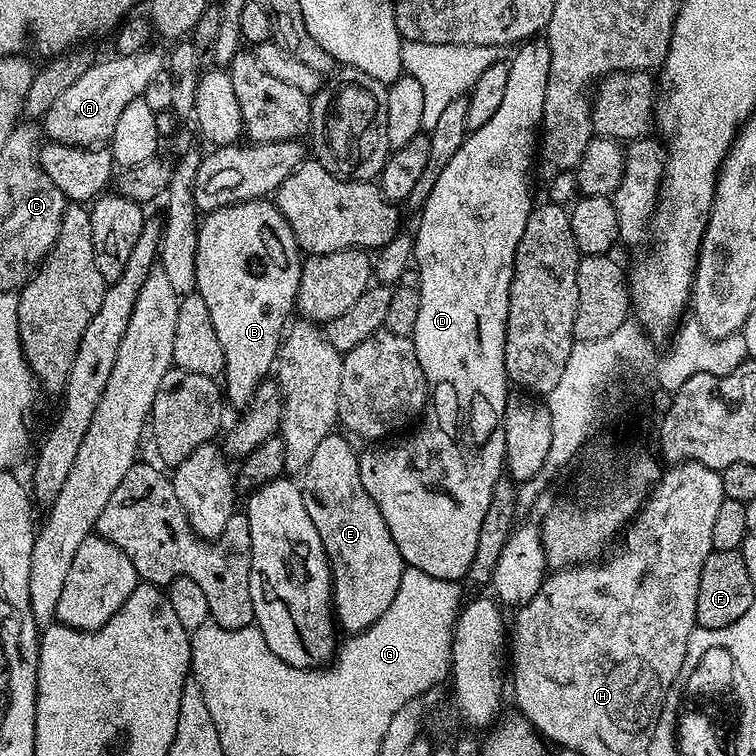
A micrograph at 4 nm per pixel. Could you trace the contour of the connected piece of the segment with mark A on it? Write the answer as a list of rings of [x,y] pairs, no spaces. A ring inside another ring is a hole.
[[[149,46],[129,56],[116,54],[113,57],[113,60],[101,59],[90,66],[78,78],[78,82],[67,87],[50,106],[42,117],[42,132],[49,141],[78,144],[82,148],[100,146],[111,141],[114,126],[118,126],[118,118],[122,118],[122,110],[126,110],[130,102],[143,97],[150,78],[157,76],[166,64],[156,46]]]

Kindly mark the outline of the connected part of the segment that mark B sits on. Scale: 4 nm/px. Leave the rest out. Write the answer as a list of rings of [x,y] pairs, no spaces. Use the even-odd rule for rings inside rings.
[[[271,199],[243,200],[240,204],[230,204],[203,217],[198,232],[195,291],[202,302],[206,302],[206,310],[210,310],[210,322],[214,322],[214,332],[222,342],[222,388],[229,405],[247,406],[257,386],[273,371],[278,360],[282,333],[286,328],[284,319],[296,308],[301,267],[302,253],[292,227]]]

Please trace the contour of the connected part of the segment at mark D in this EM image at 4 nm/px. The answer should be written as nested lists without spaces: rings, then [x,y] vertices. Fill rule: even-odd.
[[[533,38],[523,41],[513,52],[516,53],[513,54],[512,60],[510,56],[507,61],[508,77],[502,106],[498,106],[497,112],[490,118],[490,122],[486,122],[486,126],[471,129],[465,136],[458,154],[454,154],[454,158],[446,162],[446,170],[438,174],[438,182],[434,182],[434,190],[430,190],[424,207],[419,209],[420,225],[414,228],[414,271],[420,275],[422,306],[418,306],[418,322],[414,322],[410,339],[416,346],[418,362],[422,366],[424,376],[431,385],[430,403],[423,417],[424,425],[413,436],[401,435],[387,442],[372,442],[365,447],[368,448],[365,452],[359,453],[362,486],[366,494],[374,498],[378,510],[382,510],[382,518],[386,518],[386,526],[390,526],[390,538],[394,538],[394,546],[398,546],[398,554],[403,558],[405,565],[422,570],[424,574],[434,574],[434,578],[457,582],[463,581],[467,571],[470,570],[478,545],[478,534],[482,531],[482,518],[486,518],[486,510],[490,506],[490,494],[494,494],[494,482],[498,482],[505,471],[504,415],[507,412],[507,400],[510,395],[510,381],[504,357],[508,291],[510,282],[514,278],[514,258],[518,250],[518,242],[522,238],[522,230],[526,230],[526,222],[534,207],[532,192],[528,189],[528,171],[531,170],[532,164],[534,168],[534,153],[538,148],[538,129],[544,118],[546,82],[550,74],[550,46],[547,39]]]

